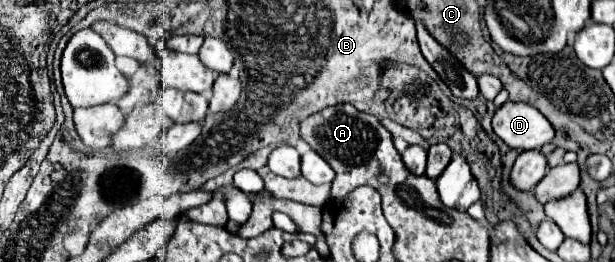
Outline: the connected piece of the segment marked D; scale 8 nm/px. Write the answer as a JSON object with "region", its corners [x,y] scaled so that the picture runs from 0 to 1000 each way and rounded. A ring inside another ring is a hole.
{"region":[[[824,382],[815,412],[808,412],[805,443],[802,443],[802,504],[831,565],[837,573],[867,573],[867,565],[880,565],[883,550],[896,542],[902,519],[902,496],[896,481],[896,466],[863,397],[854,389],[831,389]]]}

